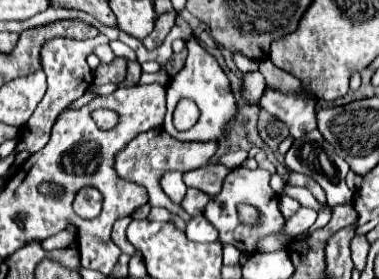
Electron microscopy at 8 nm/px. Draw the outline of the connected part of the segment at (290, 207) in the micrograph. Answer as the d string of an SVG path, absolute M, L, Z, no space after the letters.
M283 195L279 199L279 209L283 217L285 217L285 219L289 219L289 217L291 217L291 215L293 215L295 211L299 209L299 207L300 207L300 204L297 203L295 199L289 196Z

